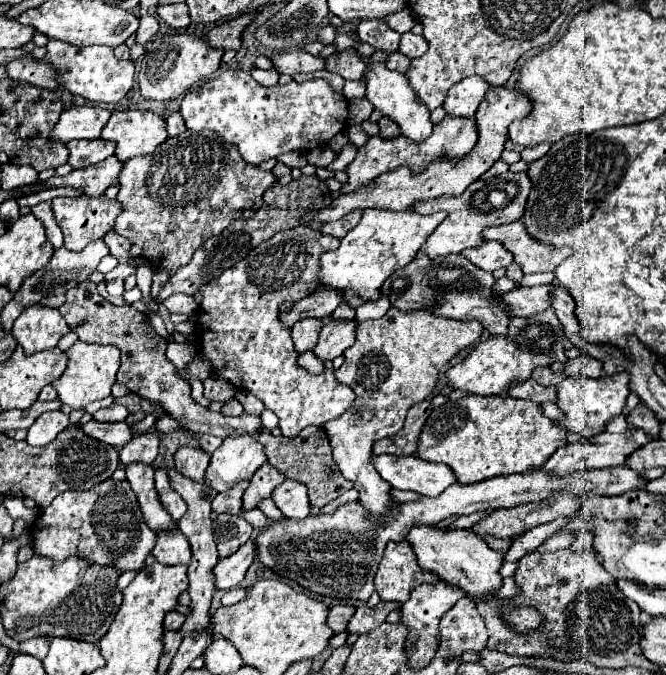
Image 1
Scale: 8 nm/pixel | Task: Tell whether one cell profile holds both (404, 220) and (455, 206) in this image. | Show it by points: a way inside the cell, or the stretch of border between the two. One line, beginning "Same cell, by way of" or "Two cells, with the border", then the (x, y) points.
Two cells, with the border (412, 209), (424, 216), (437, 212), (447, 213), (447, 217), (427, 237), (420, 252)

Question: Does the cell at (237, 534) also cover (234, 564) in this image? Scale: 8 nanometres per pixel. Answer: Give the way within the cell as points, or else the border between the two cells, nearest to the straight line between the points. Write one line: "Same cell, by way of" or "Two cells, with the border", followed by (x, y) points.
Two cells, with the border (220, 559), (227, 558), (229, 557), (229, 555), (235, 554), (235, 551), (238, 551), (239, 547), (242, 547), (250, 538), (253, 537)

